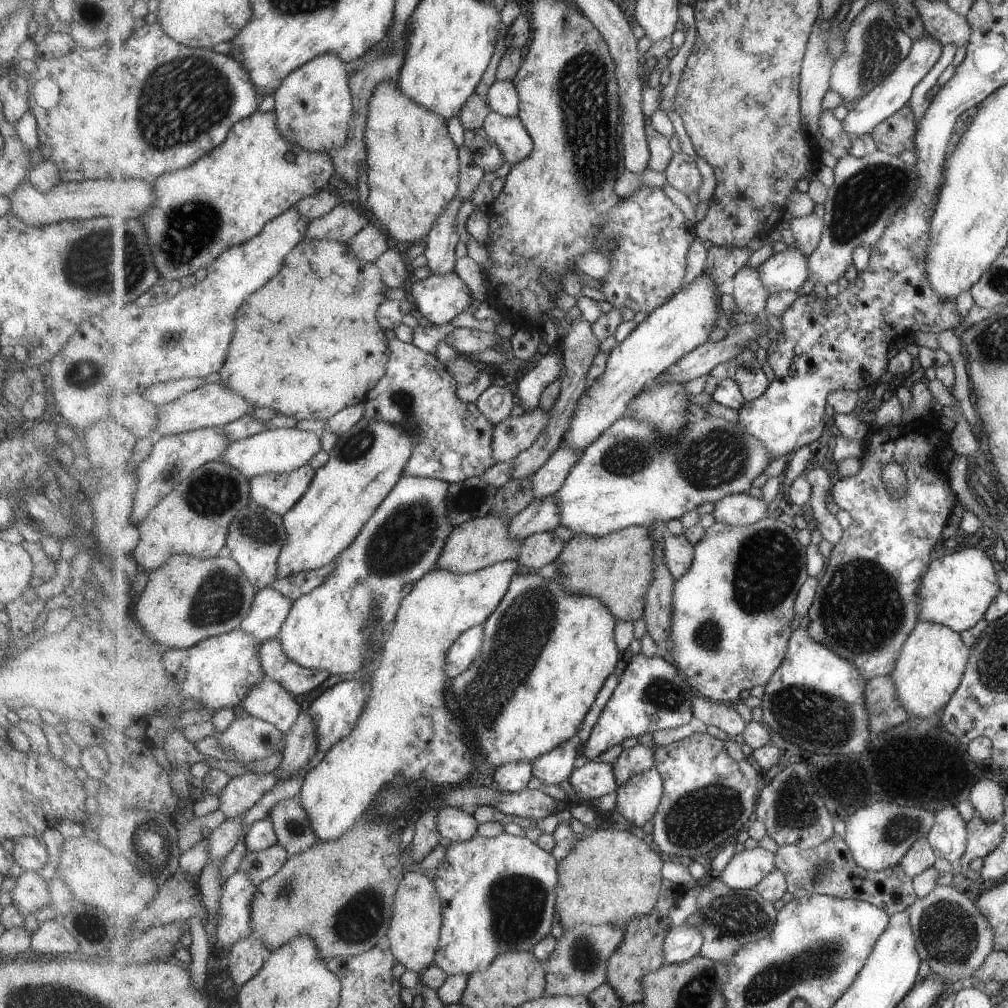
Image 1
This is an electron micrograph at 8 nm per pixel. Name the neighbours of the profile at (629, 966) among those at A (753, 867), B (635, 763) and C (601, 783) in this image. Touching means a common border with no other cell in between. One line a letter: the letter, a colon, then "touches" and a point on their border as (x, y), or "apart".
A: apart
B: apart
C: apart

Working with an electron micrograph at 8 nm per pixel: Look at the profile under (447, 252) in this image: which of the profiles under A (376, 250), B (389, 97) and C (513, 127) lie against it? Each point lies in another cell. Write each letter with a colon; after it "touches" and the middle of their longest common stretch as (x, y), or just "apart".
A: apart
B: touches (440, 218)
C: apart

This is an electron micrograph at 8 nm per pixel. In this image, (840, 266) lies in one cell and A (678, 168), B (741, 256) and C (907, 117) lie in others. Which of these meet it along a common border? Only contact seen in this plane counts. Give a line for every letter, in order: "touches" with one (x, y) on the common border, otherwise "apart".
A: apart
B: apart
C: touches (887, 153)

